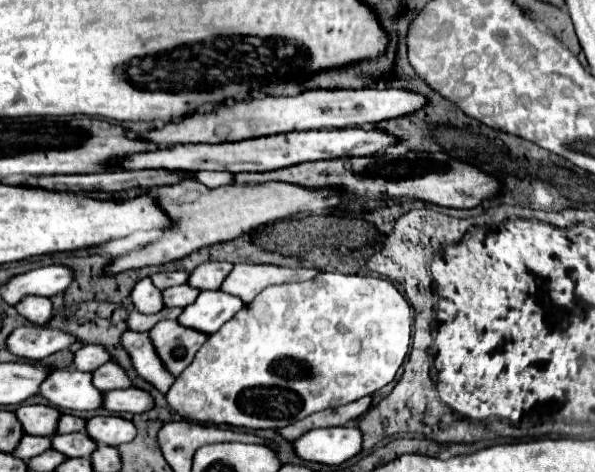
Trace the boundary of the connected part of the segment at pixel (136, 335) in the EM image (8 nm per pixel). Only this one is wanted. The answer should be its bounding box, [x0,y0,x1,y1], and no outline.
[121,331,175,393]

